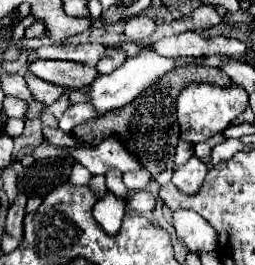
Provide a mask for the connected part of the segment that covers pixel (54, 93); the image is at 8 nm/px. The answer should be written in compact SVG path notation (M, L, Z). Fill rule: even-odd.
M26 74L24 78L26 78L26 84L28 84L34 100L44 102L46 106L50 106L52 102L56 102L56 100L62 96L62 92L64 92L62 88L58 88L58 86L54 86L54 84L48 84L48 82L32 76L32 74Z

